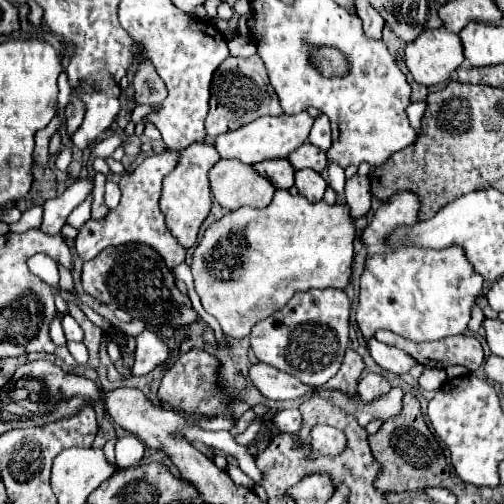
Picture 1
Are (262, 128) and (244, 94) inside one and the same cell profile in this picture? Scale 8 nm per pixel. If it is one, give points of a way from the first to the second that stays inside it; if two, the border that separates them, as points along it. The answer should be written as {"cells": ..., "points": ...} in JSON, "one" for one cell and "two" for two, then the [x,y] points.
{"cells":"two","points":[[214,140],[219,135],[240,130],[241,127],[257,119],[264,118],[264,116],[284,114]]}

